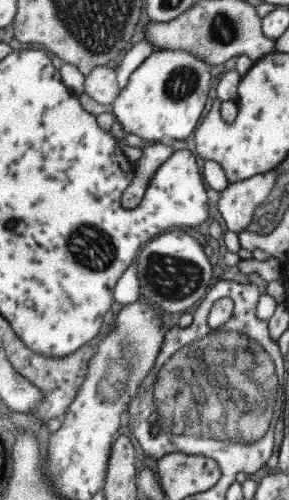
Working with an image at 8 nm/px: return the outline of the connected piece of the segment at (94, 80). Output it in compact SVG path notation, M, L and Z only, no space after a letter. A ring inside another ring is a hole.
M106 65L97 66L84 83L84 92L101 105L112 105L120 93L116 70Z

